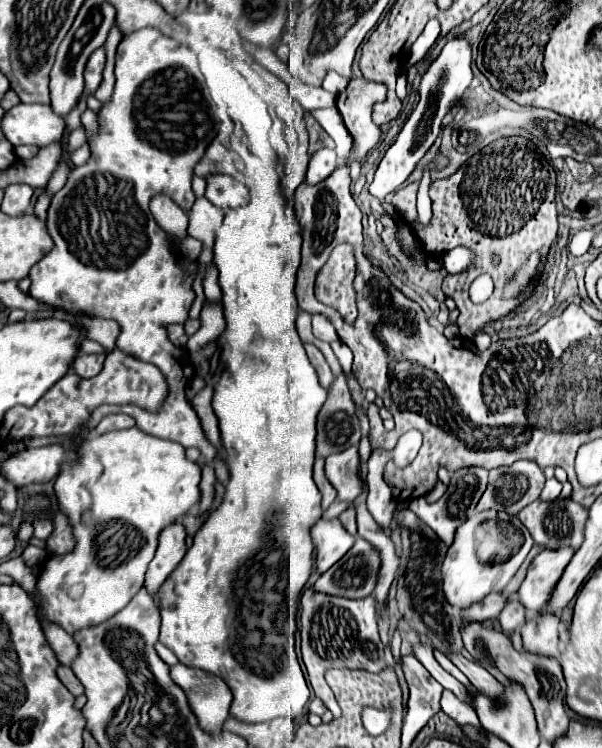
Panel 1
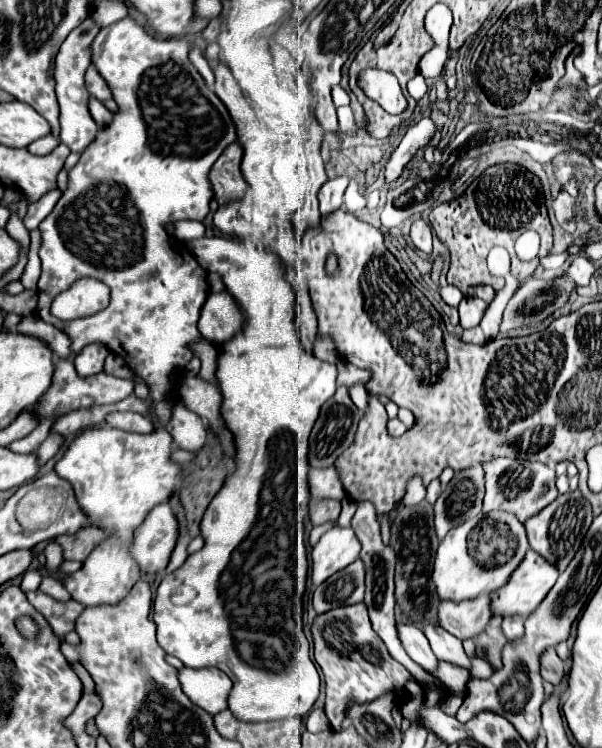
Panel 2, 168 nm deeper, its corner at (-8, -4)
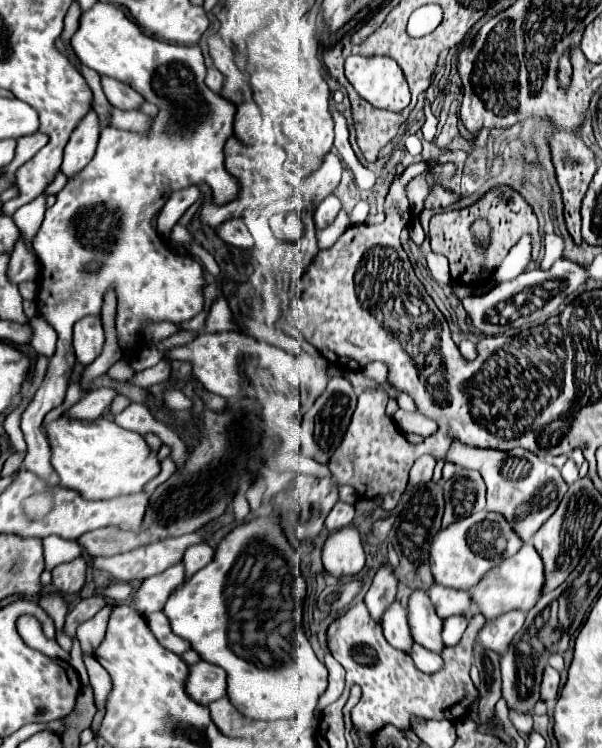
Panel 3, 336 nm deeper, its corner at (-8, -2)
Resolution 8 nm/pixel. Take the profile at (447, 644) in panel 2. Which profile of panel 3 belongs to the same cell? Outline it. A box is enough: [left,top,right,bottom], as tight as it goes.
[408,589,444,653]

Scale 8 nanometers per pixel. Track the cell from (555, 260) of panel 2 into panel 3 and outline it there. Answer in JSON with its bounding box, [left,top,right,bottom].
[498,235,531,283]

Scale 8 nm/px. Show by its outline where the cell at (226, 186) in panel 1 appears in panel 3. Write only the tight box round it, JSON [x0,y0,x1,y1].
[216,219,254,249]

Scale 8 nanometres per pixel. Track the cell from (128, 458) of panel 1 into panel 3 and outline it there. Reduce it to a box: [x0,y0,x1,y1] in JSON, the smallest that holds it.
[44,415,160,499]

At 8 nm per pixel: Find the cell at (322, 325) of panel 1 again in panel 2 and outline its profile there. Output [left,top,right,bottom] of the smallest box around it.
[314,337,340,363]

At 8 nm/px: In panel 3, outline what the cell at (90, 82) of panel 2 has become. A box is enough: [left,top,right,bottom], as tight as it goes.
[102,77,144,111]

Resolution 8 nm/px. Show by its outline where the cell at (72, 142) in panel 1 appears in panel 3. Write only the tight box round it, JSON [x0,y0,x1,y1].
[6,239,36,285]

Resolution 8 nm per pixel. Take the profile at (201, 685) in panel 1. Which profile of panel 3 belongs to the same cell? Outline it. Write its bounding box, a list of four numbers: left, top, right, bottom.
[186,661,226,705]

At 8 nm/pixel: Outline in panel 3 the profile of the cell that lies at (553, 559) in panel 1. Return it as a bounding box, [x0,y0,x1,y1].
[472,543,544,619]

